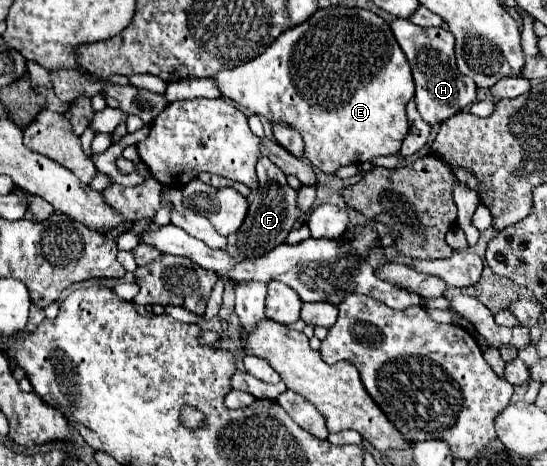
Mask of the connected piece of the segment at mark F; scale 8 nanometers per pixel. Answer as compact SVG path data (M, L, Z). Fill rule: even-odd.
M264 156L258 160L256 172L258 172L260 188L256 190L256 196L250 202L246 220L242 222L242 228L238 228L238 232L236 232L236 236L238 236L236 248L248 260L256 260L258 256L264 256L268 250L274 250L276 246L280 246L282 242L286 242L288 232L292 230L294 222L300 216L298 196L296 196L298 192L288 186L284 172L274 162L270 162Z

